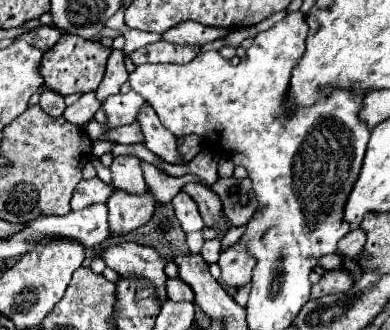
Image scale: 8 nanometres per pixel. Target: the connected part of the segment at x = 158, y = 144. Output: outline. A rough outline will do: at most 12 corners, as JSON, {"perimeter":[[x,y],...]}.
{"perimeter":[[146,105],[138,121],[146,147],[162,161],[182,165],[178,139]]}

